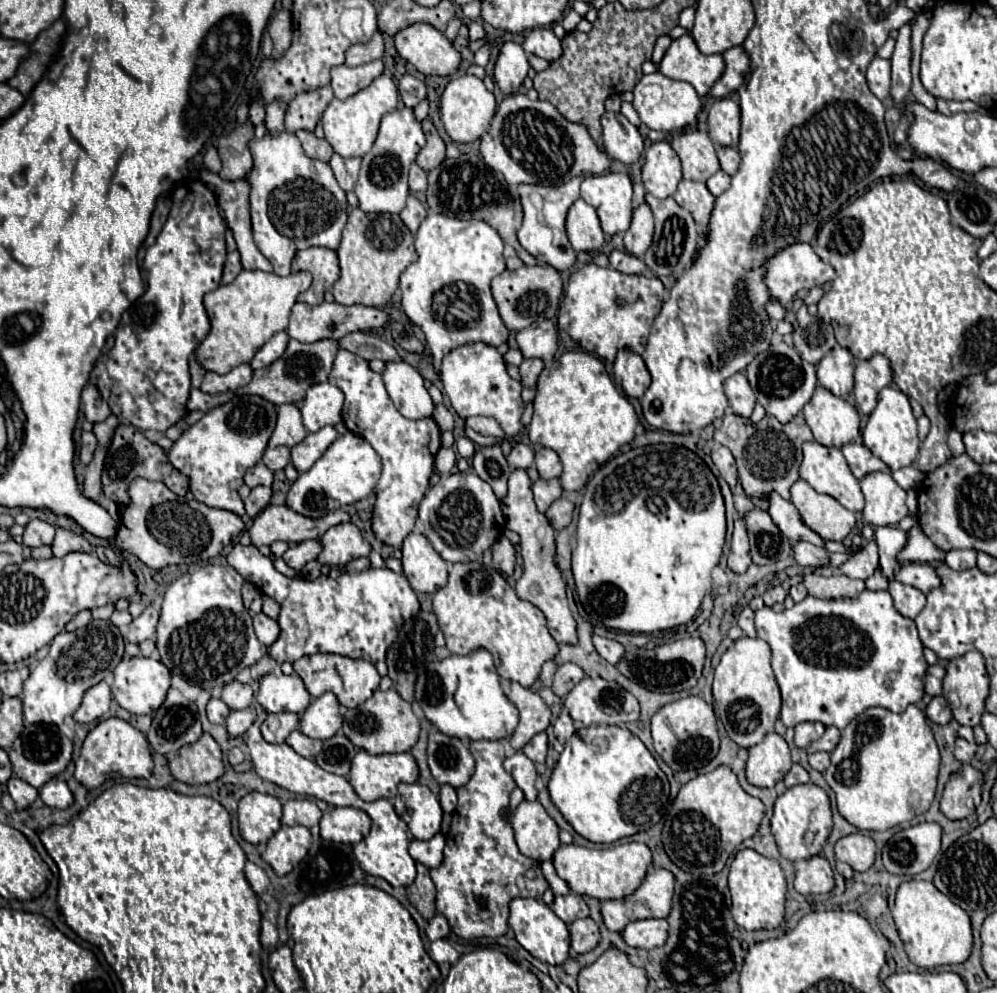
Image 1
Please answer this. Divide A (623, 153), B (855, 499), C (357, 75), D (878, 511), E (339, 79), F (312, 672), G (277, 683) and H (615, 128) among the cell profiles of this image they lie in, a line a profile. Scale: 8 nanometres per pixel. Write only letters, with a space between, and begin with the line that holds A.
A H
B
C E
D
F
G

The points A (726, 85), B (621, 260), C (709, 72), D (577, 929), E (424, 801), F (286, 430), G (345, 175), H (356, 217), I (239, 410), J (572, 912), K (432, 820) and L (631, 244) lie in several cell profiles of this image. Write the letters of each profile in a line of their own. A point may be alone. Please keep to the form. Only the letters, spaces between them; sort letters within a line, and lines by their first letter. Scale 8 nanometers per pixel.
A
B
C
D
E K
F
G
H
I
J
L

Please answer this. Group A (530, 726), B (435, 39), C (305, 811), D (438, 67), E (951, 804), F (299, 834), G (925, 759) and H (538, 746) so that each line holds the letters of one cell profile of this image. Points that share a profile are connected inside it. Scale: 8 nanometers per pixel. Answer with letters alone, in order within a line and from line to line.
A
B D
C
E
F
G
H

